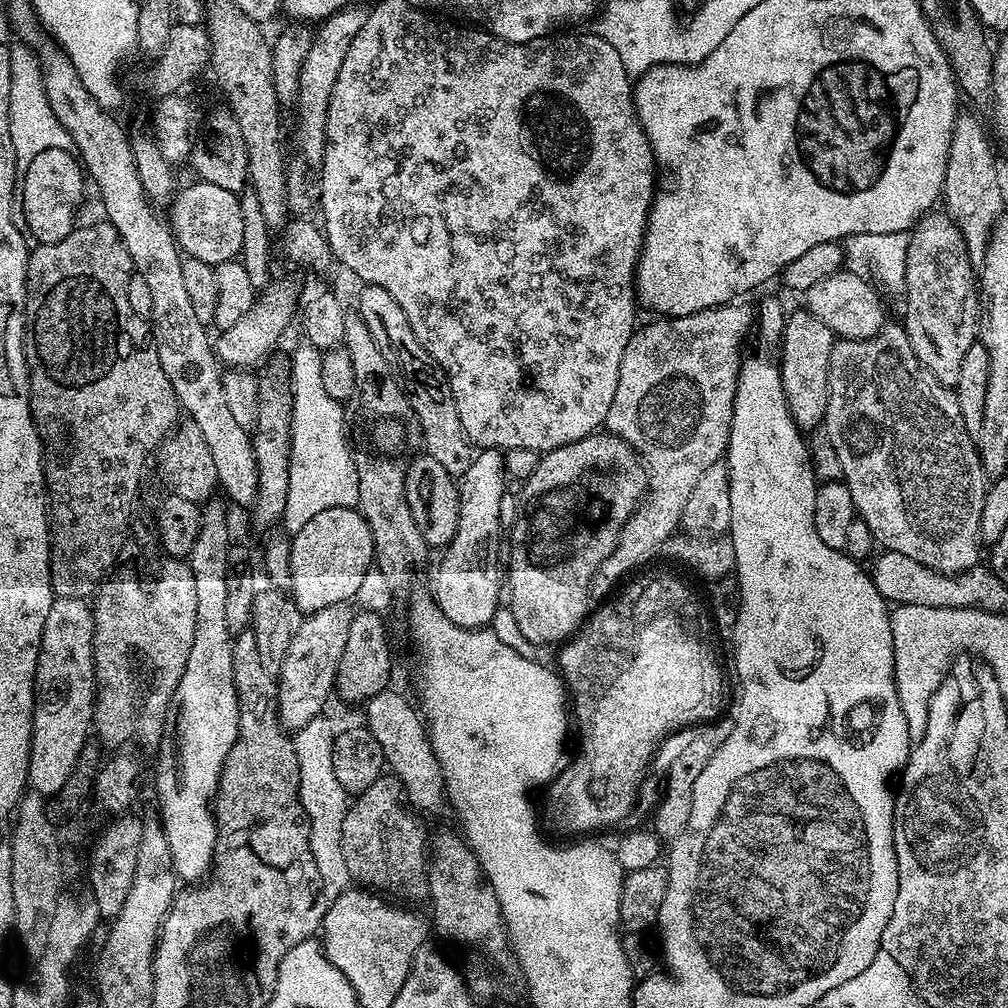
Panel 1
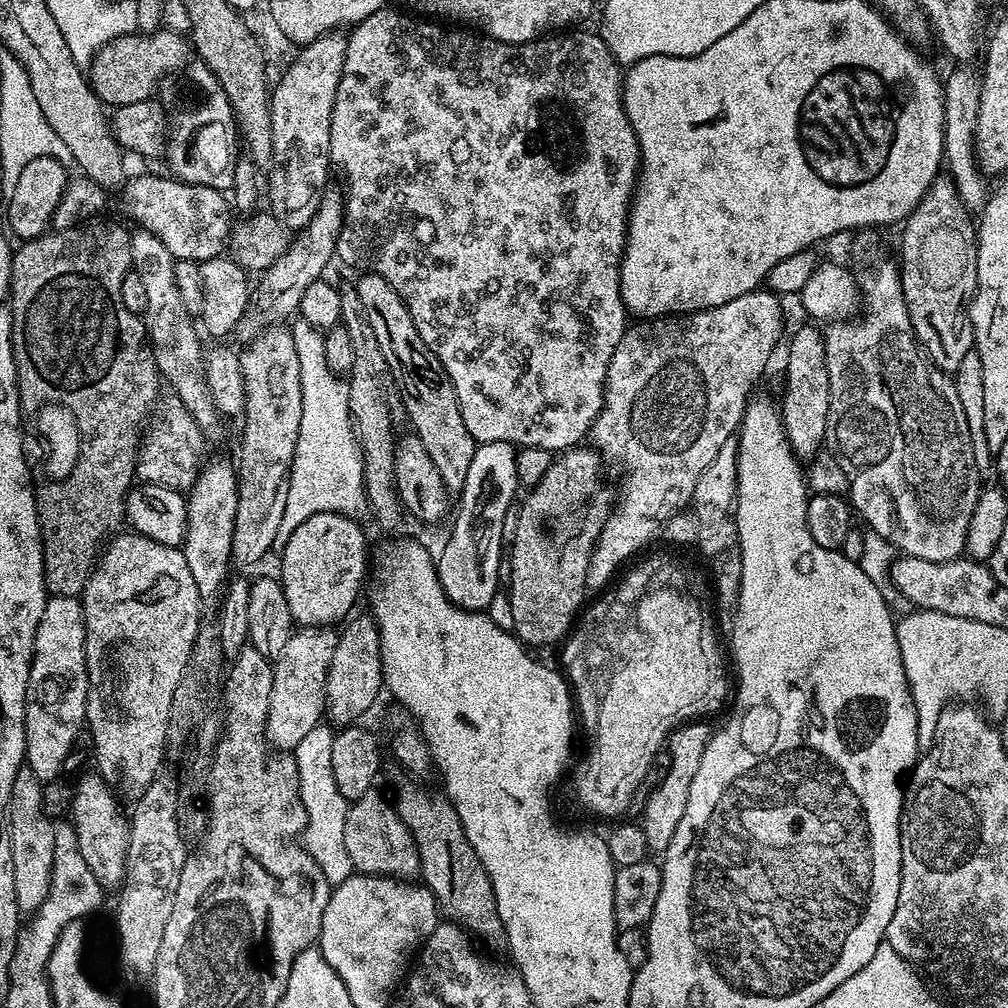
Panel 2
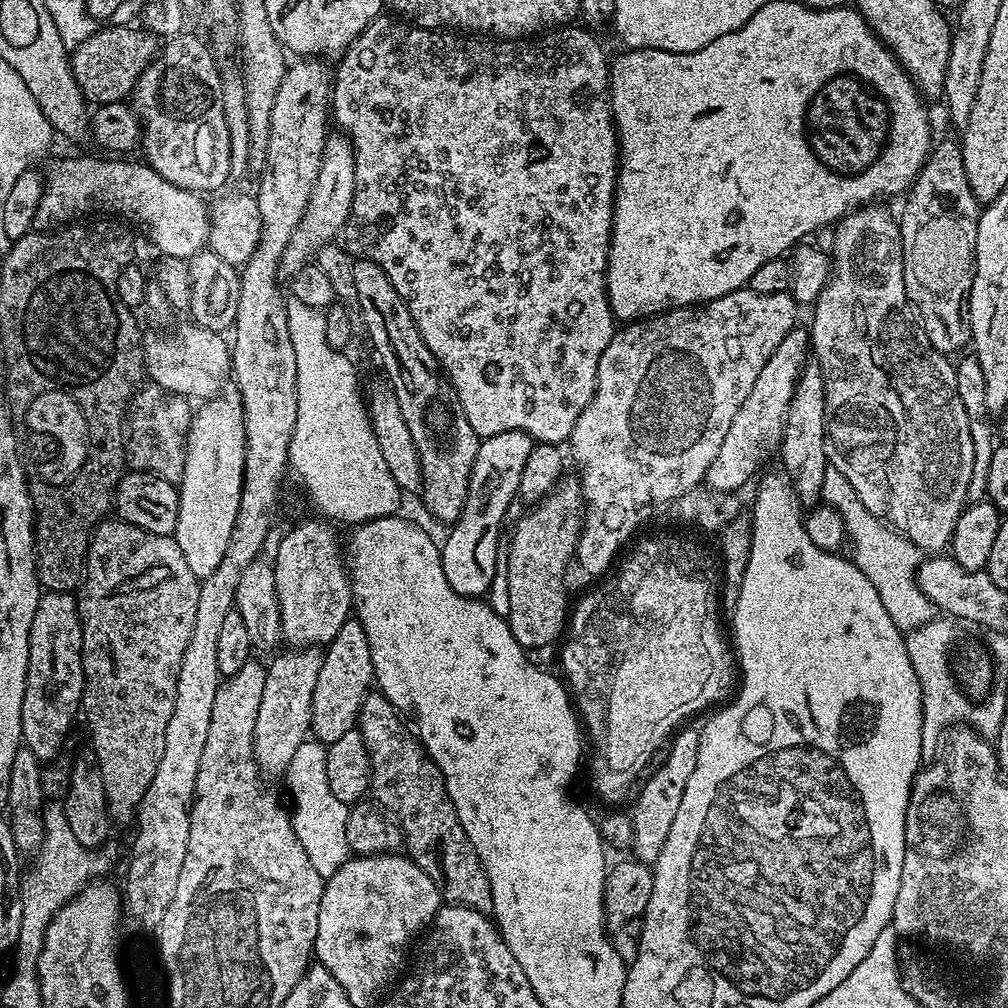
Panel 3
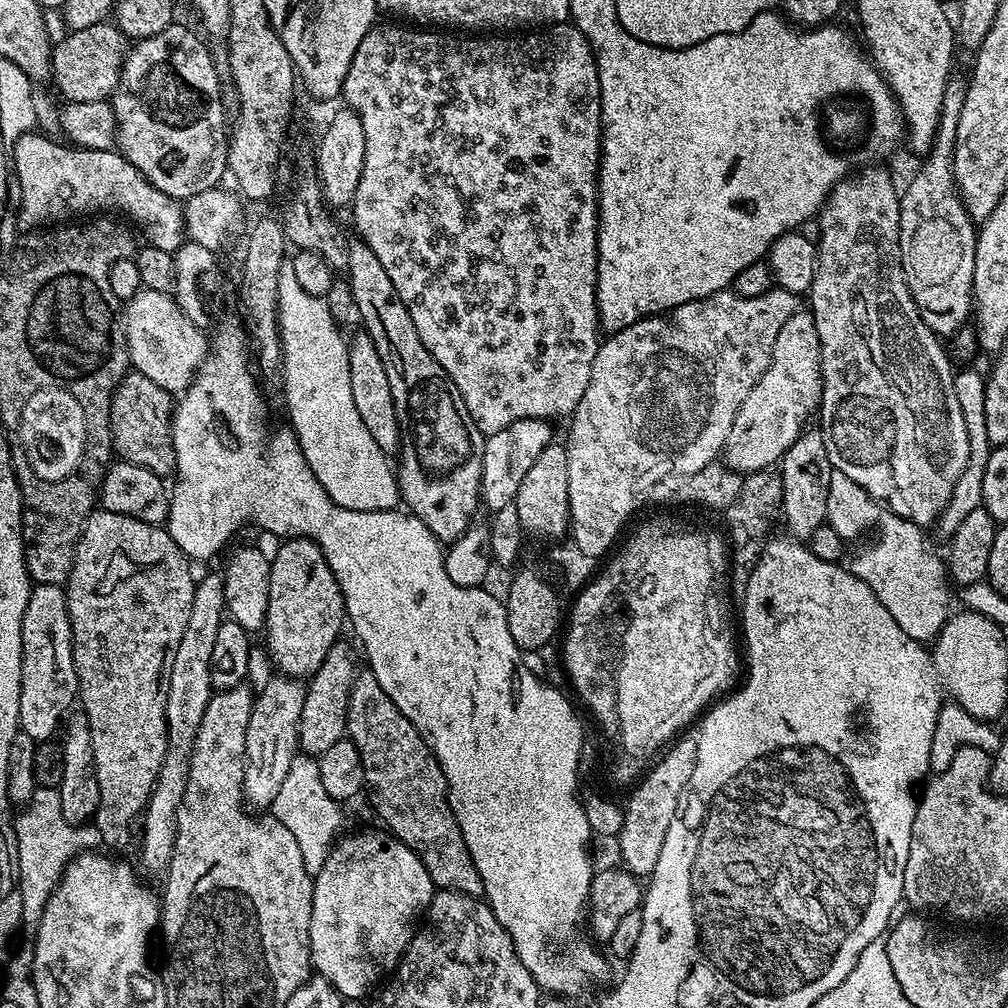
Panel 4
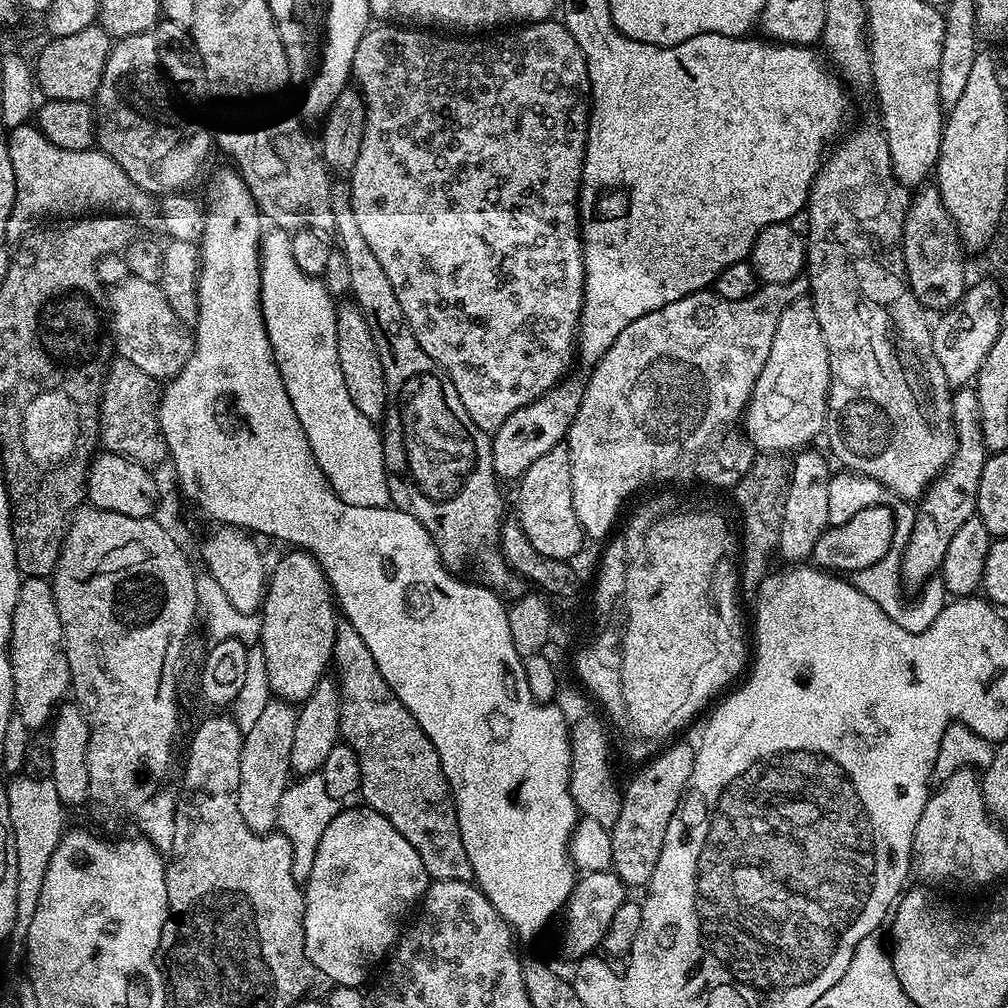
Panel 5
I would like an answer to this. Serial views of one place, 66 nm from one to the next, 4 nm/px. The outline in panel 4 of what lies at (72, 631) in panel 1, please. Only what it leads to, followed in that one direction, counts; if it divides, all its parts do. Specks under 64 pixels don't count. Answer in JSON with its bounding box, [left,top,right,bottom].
[20,584,79,742]

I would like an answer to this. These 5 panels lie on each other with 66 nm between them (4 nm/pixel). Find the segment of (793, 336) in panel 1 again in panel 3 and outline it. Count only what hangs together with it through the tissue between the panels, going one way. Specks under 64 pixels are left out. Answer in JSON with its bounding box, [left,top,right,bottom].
[778,363,828,506]

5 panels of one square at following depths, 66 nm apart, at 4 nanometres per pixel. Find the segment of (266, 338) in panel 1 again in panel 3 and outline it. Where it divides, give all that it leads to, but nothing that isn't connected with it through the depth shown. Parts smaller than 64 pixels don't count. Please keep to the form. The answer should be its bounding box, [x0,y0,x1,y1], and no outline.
[280,134,356,278]

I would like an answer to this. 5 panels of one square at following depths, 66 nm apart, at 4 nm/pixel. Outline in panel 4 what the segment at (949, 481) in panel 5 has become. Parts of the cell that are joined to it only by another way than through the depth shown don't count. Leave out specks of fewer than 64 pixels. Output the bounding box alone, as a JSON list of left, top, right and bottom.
[938,368,990,538]

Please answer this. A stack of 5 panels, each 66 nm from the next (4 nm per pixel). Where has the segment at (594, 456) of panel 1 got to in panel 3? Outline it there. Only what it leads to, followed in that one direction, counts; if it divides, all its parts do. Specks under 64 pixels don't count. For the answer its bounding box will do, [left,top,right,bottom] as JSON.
[506,479,584,650]

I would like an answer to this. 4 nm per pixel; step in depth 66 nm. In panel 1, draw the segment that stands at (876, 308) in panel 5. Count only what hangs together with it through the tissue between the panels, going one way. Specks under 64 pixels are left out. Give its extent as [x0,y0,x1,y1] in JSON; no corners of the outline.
[822,323,986,574]

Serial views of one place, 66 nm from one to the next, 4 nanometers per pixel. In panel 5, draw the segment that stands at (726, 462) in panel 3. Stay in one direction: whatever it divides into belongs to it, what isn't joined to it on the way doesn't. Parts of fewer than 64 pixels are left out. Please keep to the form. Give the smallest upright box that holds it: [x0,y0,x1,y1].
[742,299,831,454]

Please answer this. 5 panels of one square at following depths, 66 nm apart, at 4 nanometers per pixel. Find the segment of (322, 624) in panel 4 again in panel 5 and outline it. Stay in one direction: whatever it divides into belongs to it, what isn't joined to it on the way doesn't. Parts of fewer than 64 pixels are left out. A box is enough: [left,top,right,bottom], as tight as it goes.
[258,550,338,706]

